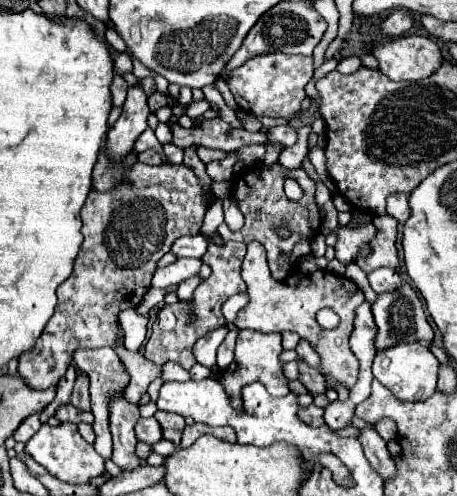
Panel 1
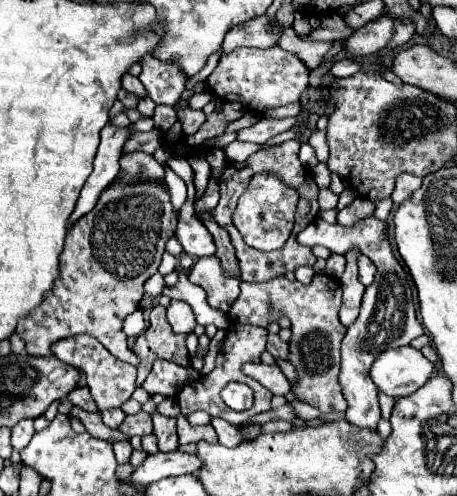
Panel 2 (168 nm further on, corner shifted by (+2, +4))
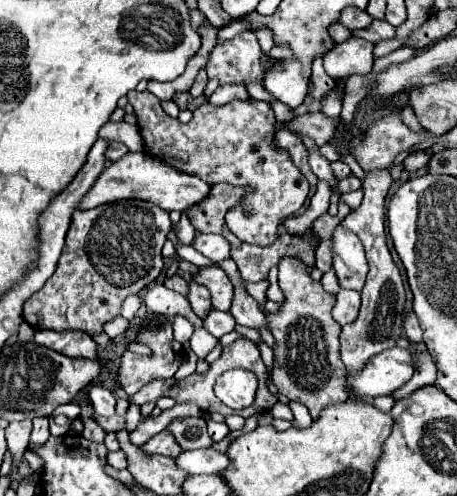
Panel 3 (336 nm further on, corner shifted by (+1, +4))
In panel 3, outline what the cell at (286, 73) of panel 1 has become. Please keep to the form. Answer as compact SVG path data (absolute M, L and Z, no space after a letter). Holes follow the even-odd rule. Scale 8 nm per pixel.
M253 31L241 33L231 41L225 41L223 45L215 45L215 49L211 51L209 57L209 65L207 65L207 75L209 79L217 79L219 85L249 85L249 83L259 83L261 87L265 85L265 75L269 73L269 69L263 69L263 51L259 47L259 41L255 37Z

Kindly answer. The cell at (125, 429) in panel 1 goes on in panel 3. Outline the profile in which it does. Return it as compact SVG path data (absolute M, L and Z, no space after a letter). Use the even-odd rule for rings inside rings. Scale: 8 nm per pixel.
M93 385L91 391L89 391L89 397L91 397L93 409L95 409L97 415L103 415L103 417L115 415L115 397L113 397L113 393L109 393L107 389L101 389L99 385Z

